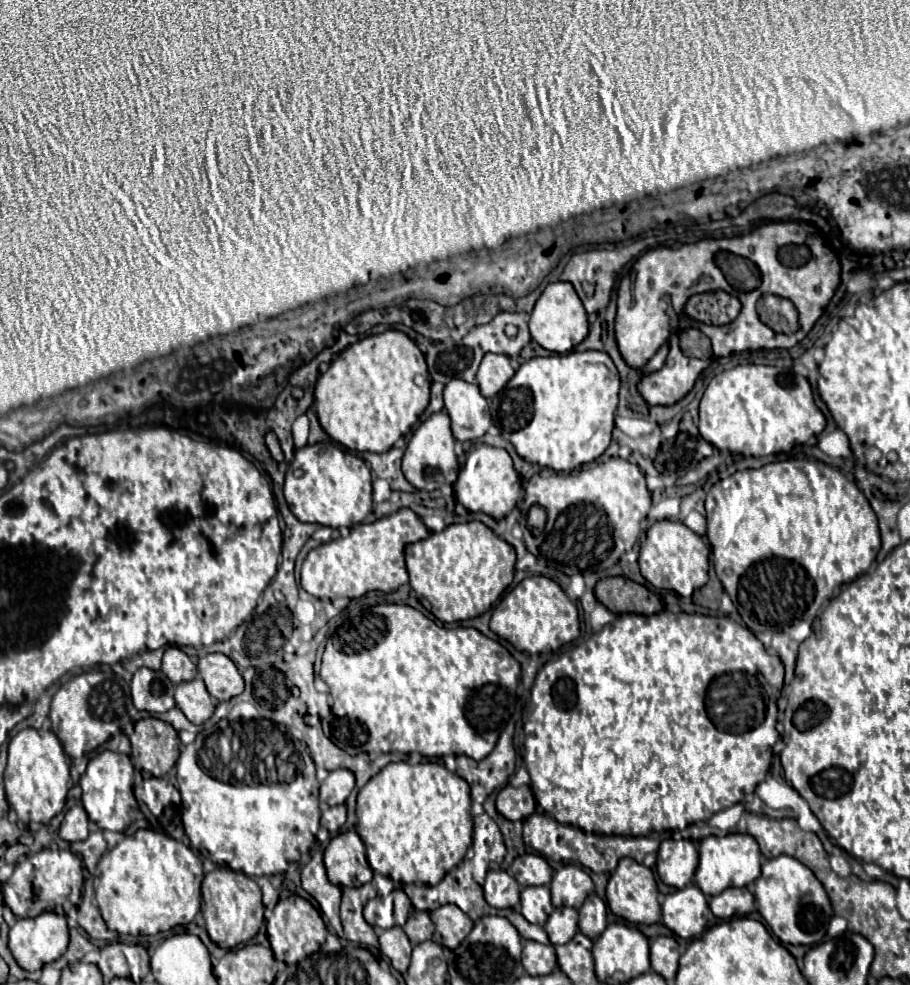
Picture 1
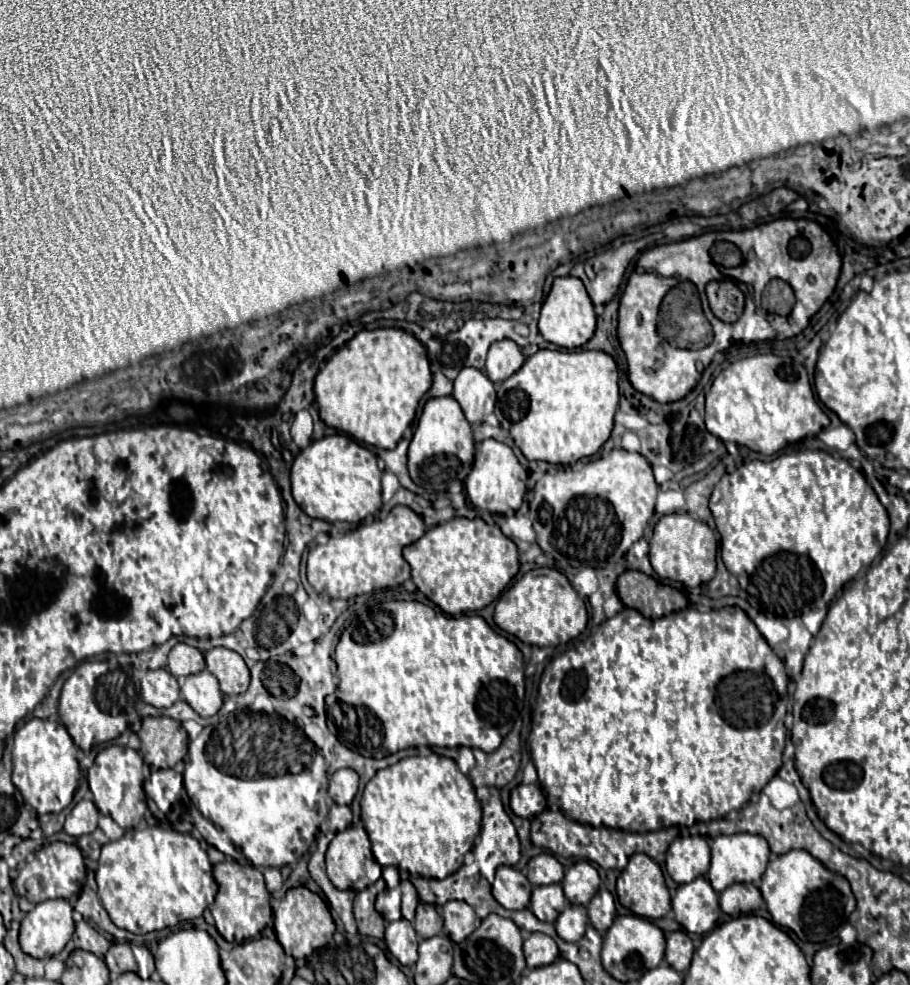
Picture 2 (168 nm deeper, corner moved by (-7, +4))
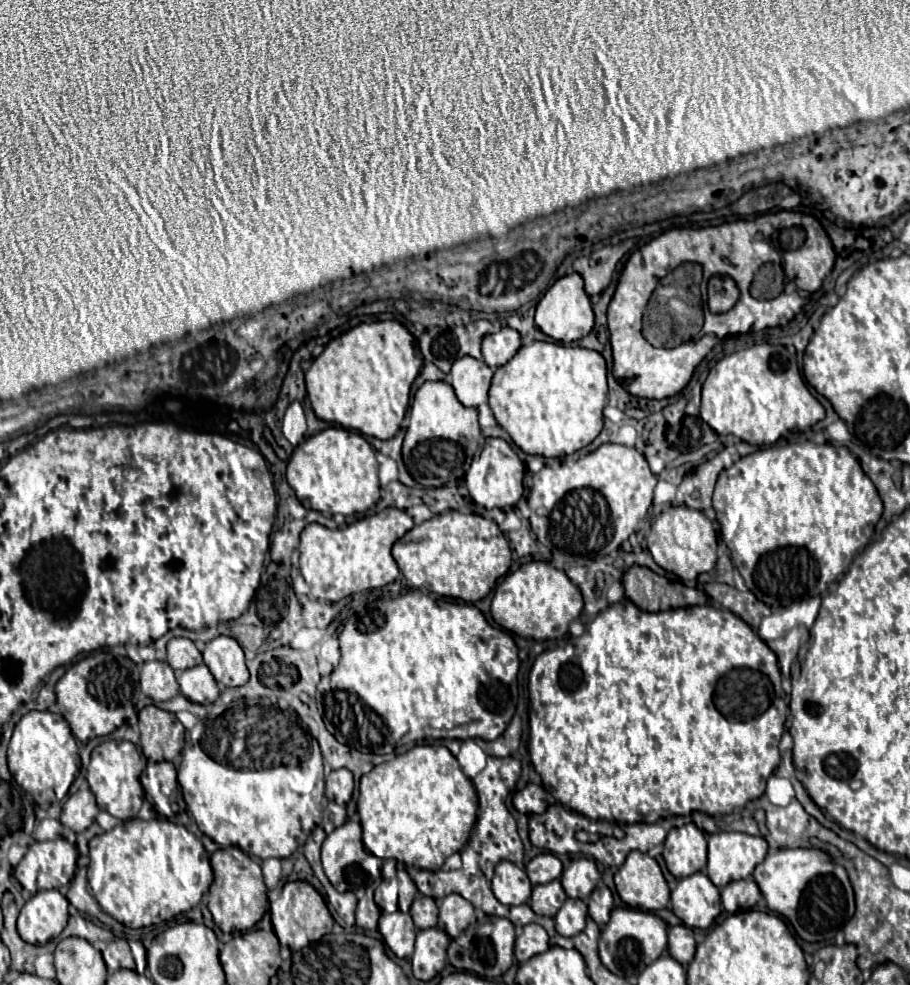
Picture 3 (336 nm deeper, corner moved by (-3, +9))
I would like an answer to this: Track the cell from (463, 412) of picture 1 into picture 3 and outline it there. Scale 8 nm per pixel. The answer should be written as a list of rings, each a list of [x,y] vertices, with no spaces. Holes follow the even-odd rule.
[[[471,356],[457,360],[451,368],[451,386],[457,394],[457,400],[467,408],[477,408],[487,402],[493,370],[483,362]]]

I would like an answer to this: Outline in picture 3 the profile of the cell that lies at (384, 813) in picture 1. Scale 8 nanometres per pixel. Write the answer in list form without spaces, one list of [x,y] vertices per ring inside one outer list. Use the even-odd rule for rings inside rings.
[[[415,746],[389,762],[375,766],[360,779],[357,812],[363,828],[363,844],[377,858],[395,858],[423,870],[439,870],[445,858],[459,852],[469,840],[477,818],[477,792],[461,772],[457,758],[445,746]]]

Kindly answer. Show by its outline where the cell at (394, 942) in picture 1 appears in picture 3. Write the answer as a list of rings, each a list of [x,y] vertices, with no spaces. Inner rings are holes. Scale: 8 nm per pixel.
[[[393,912],[381,914],[379,918],[379,932],[385,940],[385,945],[397,958],[409,960],[413,954],[417,928],[409,914]]]

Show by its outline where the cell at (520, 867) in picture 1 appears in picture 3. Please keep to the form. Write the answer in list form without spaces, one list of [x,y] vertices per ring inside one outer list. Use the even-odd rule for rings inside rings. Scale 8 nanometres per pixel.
[[[539,854],[535,856],[527,866],[527,876],[531,880],[531,884],[543,884],[543,882],[551,882],[551,880],[557,880],[563,872],[563,866],[561,866],[561,860],[553,854]]]

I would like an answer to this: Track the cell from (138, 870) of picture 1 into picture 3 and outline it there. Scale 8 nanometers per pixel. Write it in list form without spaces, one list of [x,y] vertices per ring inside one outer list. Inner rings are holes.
[[[163,817],[127,820],[89,842],[89,886],[107,914],[129,928],[171,920],[195,908],[213,882],[209,854],[195,834]]]

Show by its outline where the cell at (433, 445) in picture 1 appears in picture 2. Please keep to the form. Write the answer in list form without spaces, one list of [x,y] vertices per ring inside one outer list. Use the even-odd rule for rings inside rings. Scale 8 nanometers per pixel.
[[[451,395],[447,397],[431,397],[423,413],[417,421],[415,435],[409,445],[409,473],[411,479],[423,487],[423,489],[433,489],[433,491],[445,491],[447,485],[457,479],[465,481],[473,467],[473,455],[475,455],[475,441],[473,441],[473,431],[471,425],[467,423],[459,403]]]

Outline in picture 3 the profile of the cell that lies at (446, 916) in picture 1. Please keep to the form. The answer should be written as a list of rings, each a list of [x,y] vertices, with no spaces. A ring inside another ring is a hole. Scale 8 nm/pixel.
[[[449,894],[439,906],[439,922],[445,926],[445,932],[451,938],[457,938],[473,920],[473,906],[459,894]]]

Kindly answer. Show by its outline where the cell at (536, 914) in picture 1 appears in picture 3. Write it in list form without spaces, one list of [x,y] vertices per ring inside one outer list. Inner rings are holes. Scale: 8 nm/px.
[[[553,880],[549,884],[539,884],[533,886],[533,894],[529,900],[529,906],[535,910],[535,914],[543,916],[555,916],[559,906],[565,902],[567,894],[561,888],[559,880]]]

